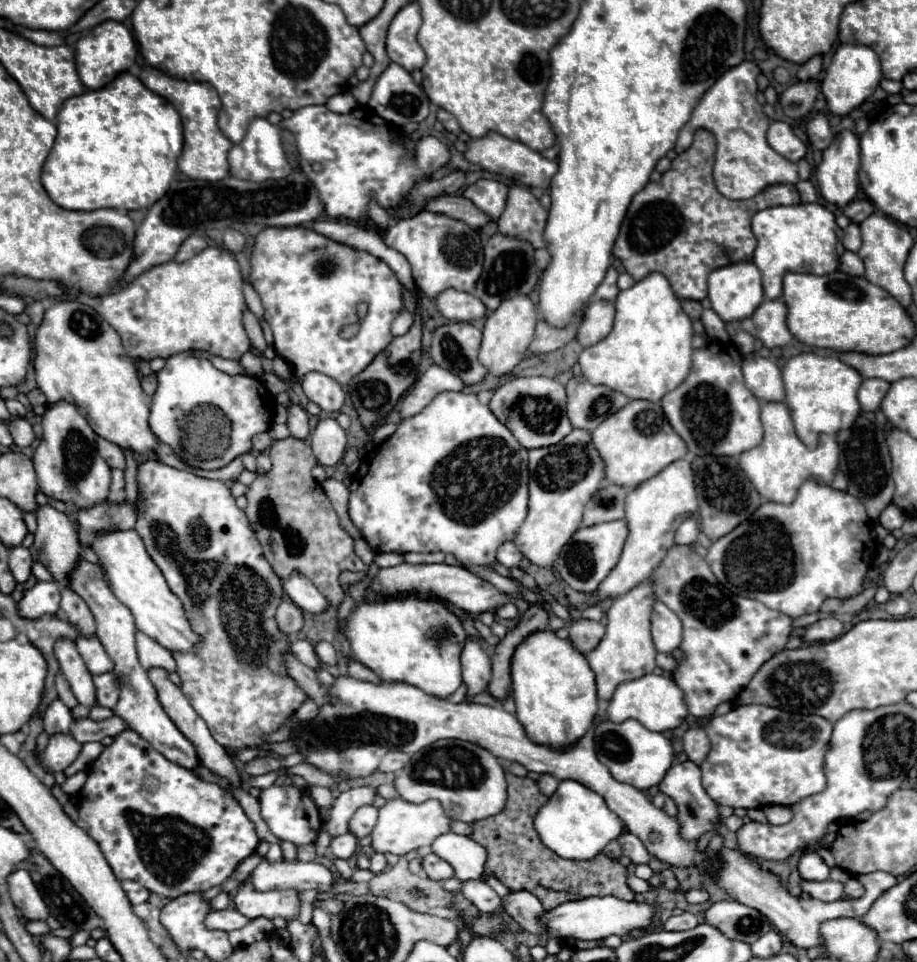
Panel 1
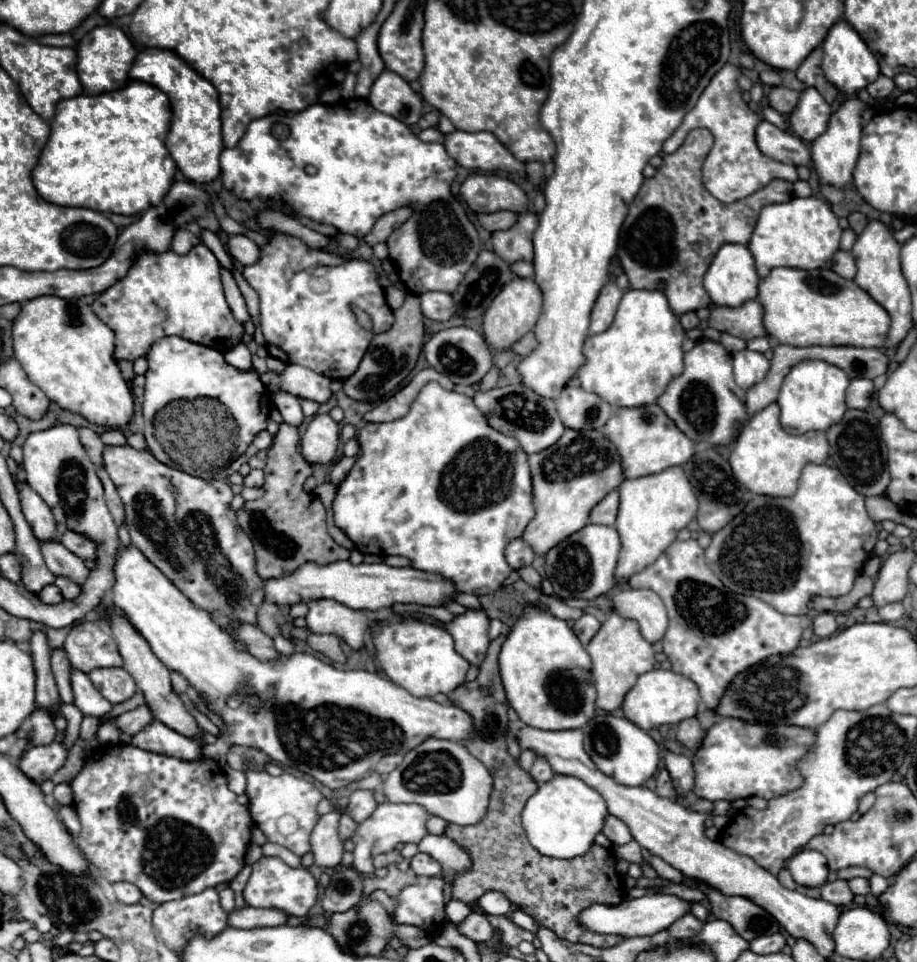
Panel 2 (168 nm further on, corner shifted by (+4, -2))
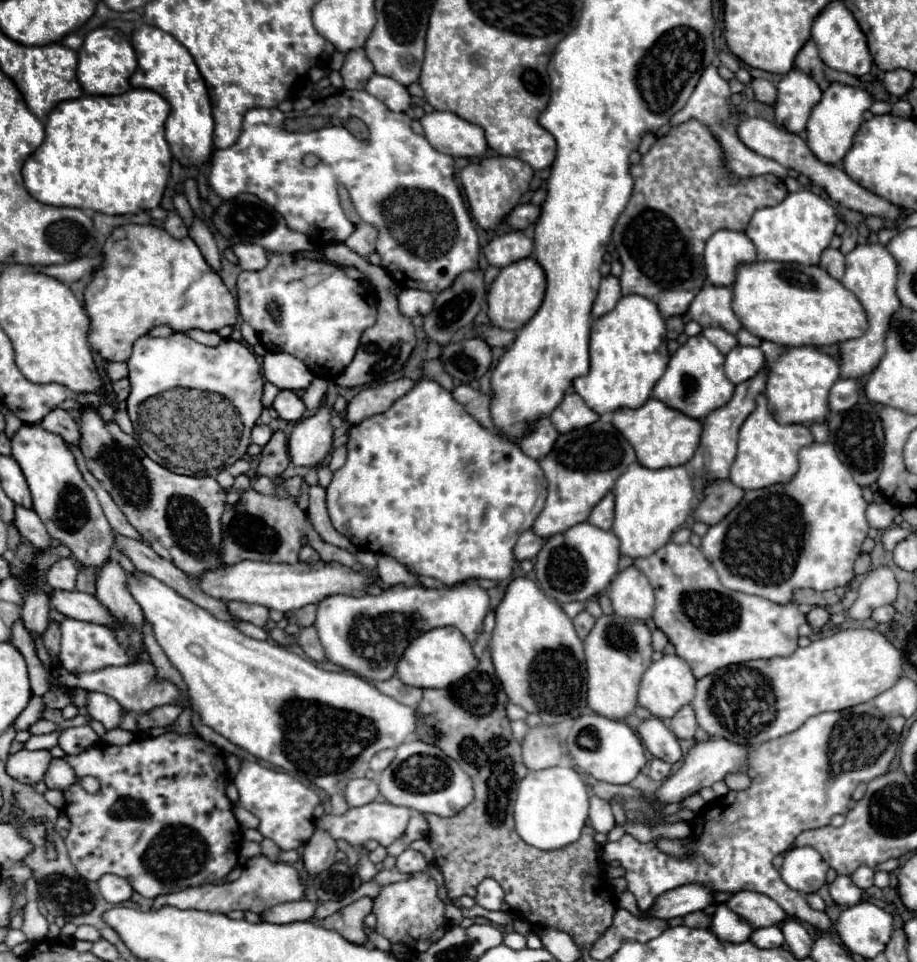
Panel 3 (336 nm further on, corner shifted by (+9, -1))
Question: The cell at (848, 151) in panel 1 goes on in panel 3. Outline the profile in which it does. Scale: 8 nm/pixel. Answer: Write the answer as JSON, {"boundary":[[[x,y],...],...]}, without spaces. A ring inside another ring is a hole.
{"boundary":[[[841,82],[829,84],[829,88],[823,92],[823,98],[819,100],[817,108],[813,108],[807,124],[807,144],[813,150],[813,154],[829,164],[839,164],[843,156],[849,152],[853,144],[853,136],[859,130],[863,122],[865,110],[869,110],[873,104],[871,94],[865,88],[849,86]]]}

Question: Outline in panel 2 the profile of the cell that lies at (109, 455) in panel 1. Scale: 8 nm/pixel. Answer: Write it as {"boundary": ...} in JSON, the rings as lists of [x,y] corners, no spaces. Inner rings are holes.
{"boundary":[[[80,427],[80,441],[86,449],[86,453],[90,455],[92,463],[94,465],[100,465],[102,463],[102,449],[104,449],[104,443],[100,439],[100,435],[88,427]]]}

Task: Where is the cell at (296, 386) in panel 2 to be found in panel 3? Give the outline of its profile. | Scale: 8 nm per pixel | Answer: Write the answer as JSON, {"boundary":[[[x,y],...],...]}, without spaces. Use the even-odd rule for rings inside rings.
{"boundary":[[[283,352],[265,356],[263,376],[279,390],[303,390],[313,380],[313,374],[307,370],[307,366],[301,360]]]}

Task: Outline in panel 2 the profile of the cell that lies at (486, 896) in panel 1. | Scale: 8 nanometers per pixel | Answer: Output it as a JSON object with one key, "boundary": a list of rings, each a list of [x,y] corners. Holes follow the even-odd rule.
{"boundary":[[[486,891],[482,897],[478,897],[476,903],[486,915],[506,915],[512,909],[510,901],[498,891]]]}

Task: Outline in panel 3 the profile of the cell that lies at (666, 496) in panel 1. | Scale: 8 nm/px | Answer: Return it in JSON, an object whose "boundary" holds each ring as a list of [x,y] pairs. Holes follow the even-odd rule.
{"boundary":[[[635,462],[615,482],[613,492],[615,492],[613,534],[619,538],[621,554],[631,558],[651,556],[657,548],[665,546],[671,540],[673,532],[685,524],[695,500],[693,484],[685,466],[651,470]]]}

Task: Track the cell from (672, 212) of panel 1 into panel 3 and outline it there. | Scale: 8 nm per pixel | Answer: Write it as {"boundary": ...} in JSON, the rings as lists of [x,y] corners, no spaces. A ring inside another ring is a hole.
{"boundary":[[[687,120],[673,126],[665,136],[641,156],[639,164],[631,164],[631,176],[635,180],[631,200],[613,226],[613,244],[623,264],[621,290],[623,294],[639,294],[653,300],[663,318],[681,316],[693,302],[693,296],[707,284],[703,248],[709,236],[721,228],[745,230],[757,208],[779,204],[787,196],[783,180],[767,174],[753,178],[737,178],[725,166],[725,152],[713,132],[699,120]]]}

